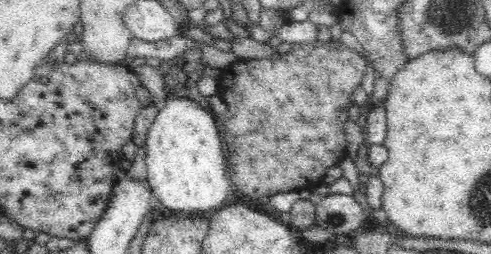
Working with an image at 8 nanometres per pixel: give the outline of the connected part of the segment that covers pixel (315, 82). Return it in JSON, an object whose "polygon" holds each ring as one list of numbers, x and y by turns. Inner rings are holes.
{"polygon":[[316,38,310,43,293,44,289,52,286,53,274,53,270,57,242,60,236,58,236,61,229,63,222,69,221,74,218,77,219,80,219,93,227,105,227,112,222,116,224,129,224,139,227,145,227,169,228,178,230,183,238,191,242,191,244,195,248,197,258,197,258,200,262,200,262,197,276,195,278,193,285,193,296,189,308,189,313,191,319,184,324,183,325,177,332,173,337,167,338,163,345,157,347,153,347,143,345,138,344,124,349,120,348,107,353,104,352,93,356,91,356,87,361,85,362,79,364,79,364,73,366,73,366,67,370,67,370,63,355,50,346,48,340,42,340,40,330,40,329,42,322,42]]}

